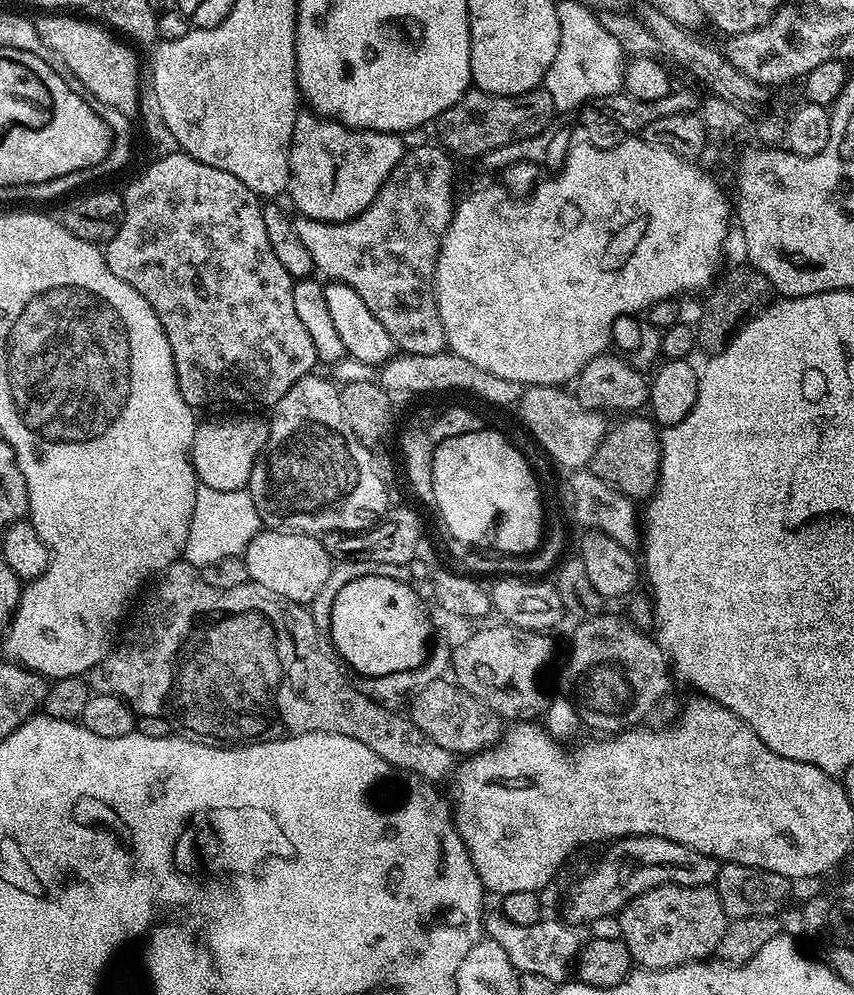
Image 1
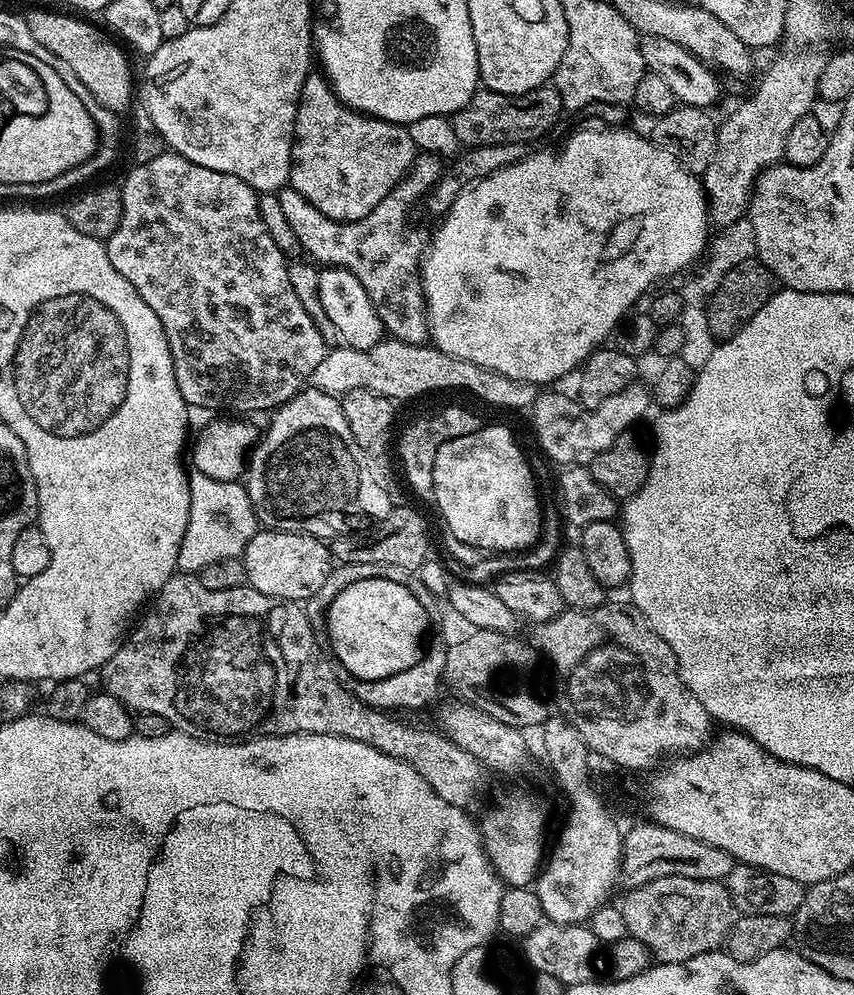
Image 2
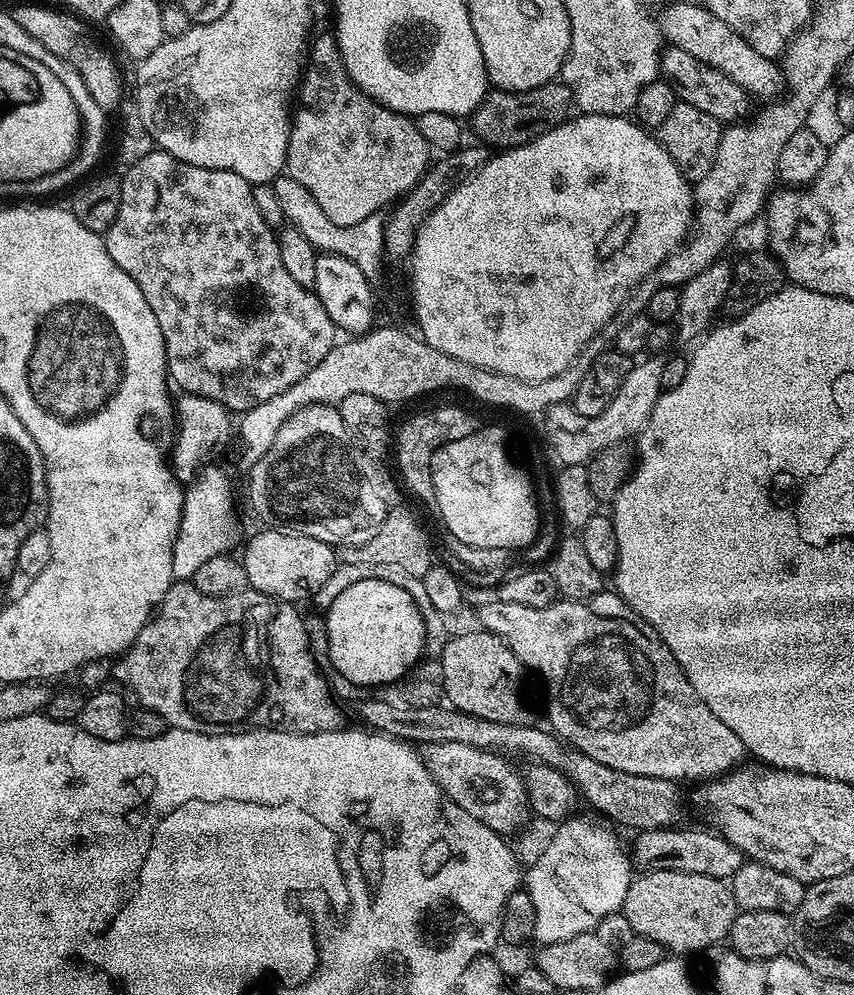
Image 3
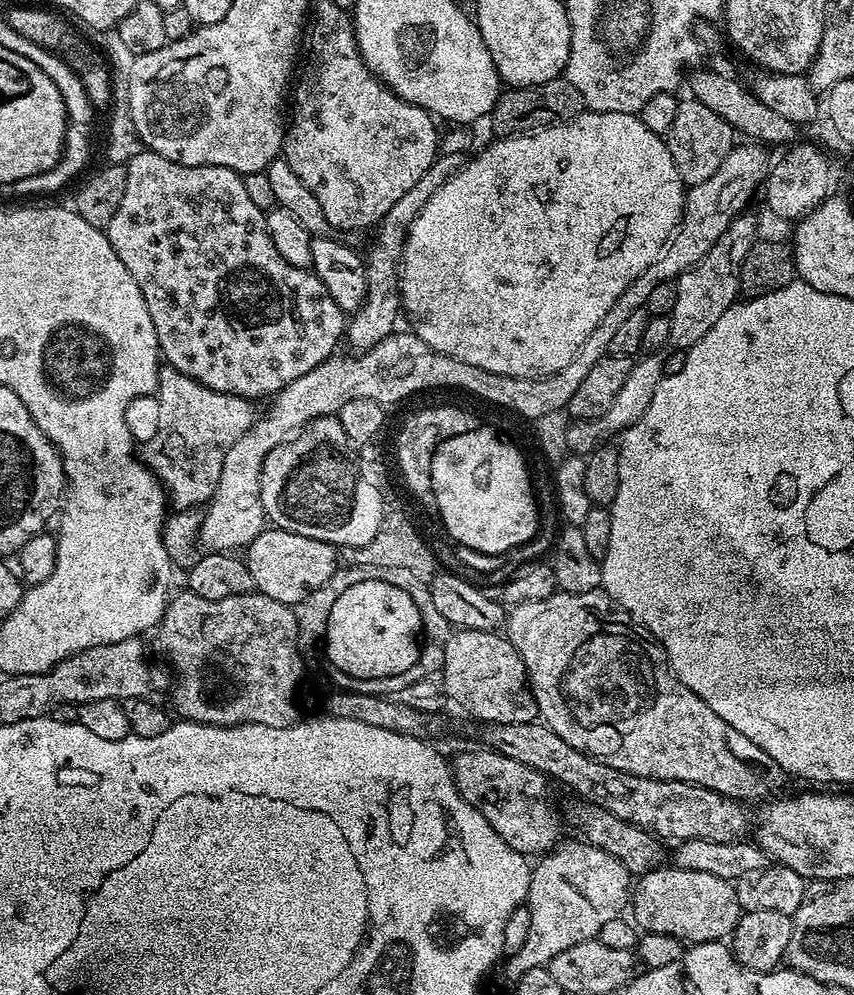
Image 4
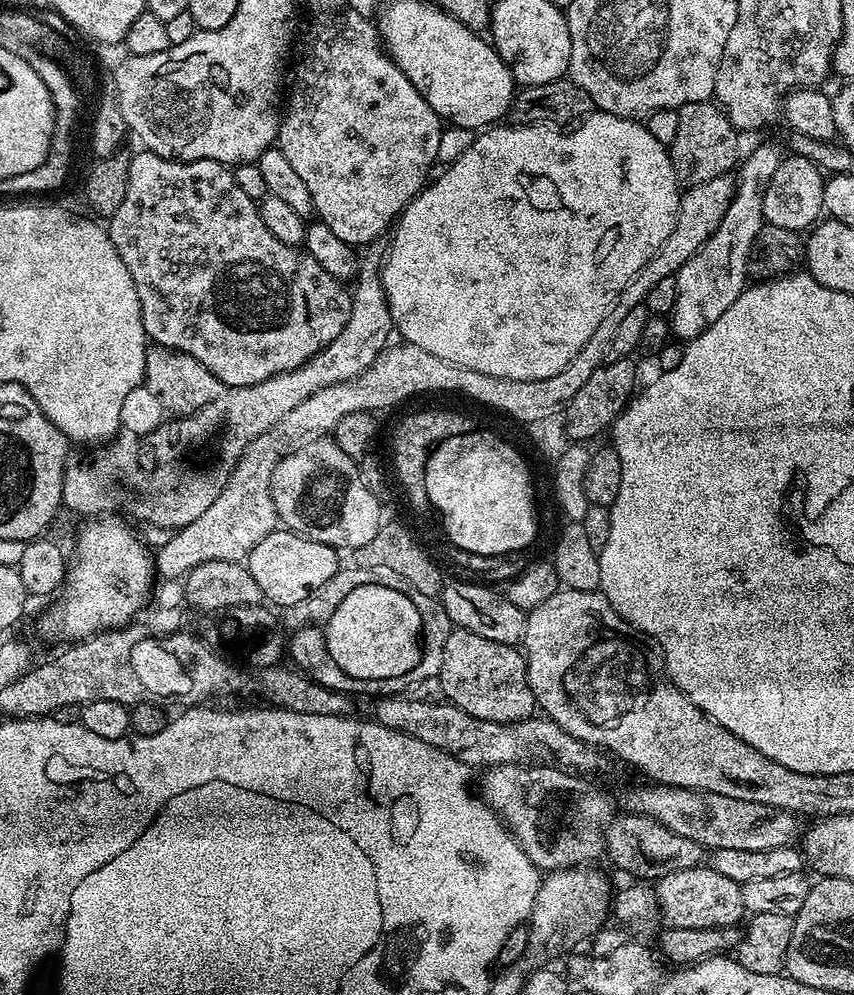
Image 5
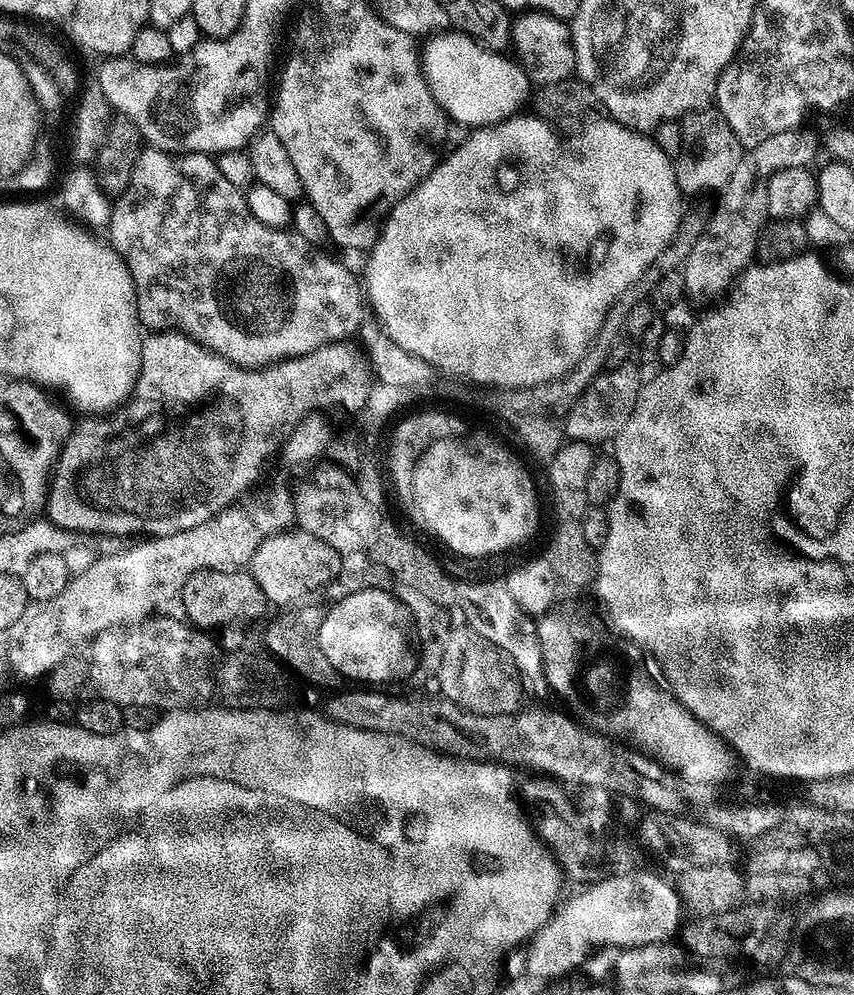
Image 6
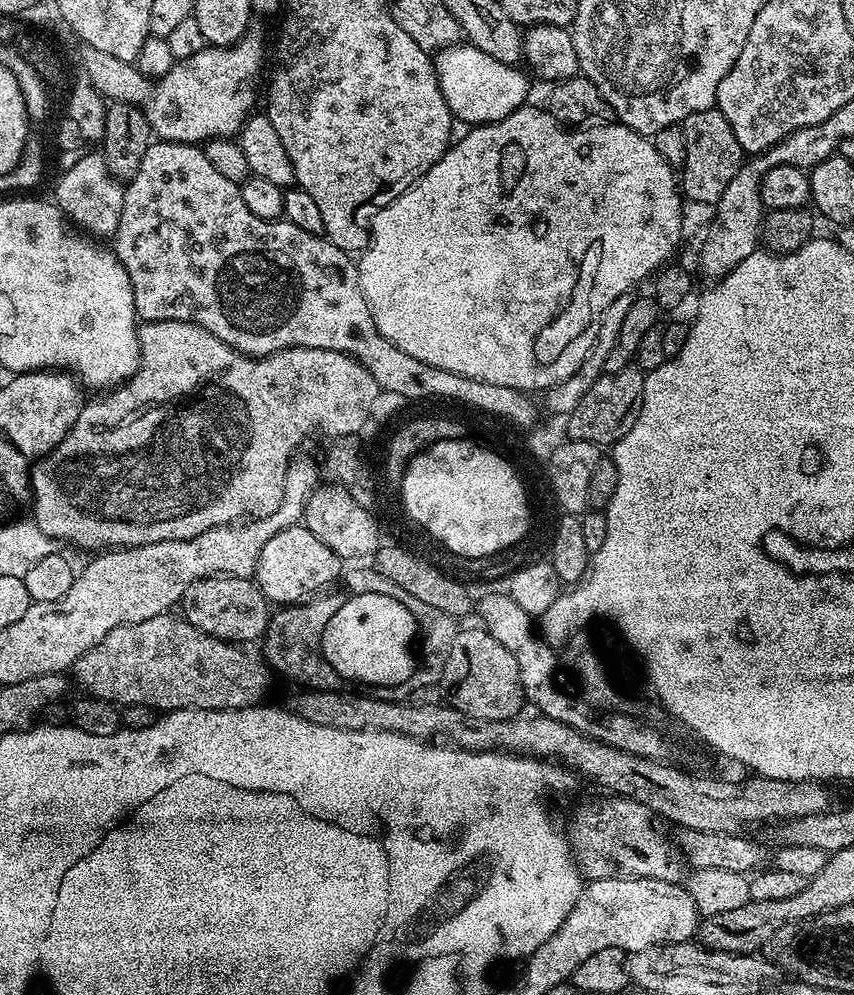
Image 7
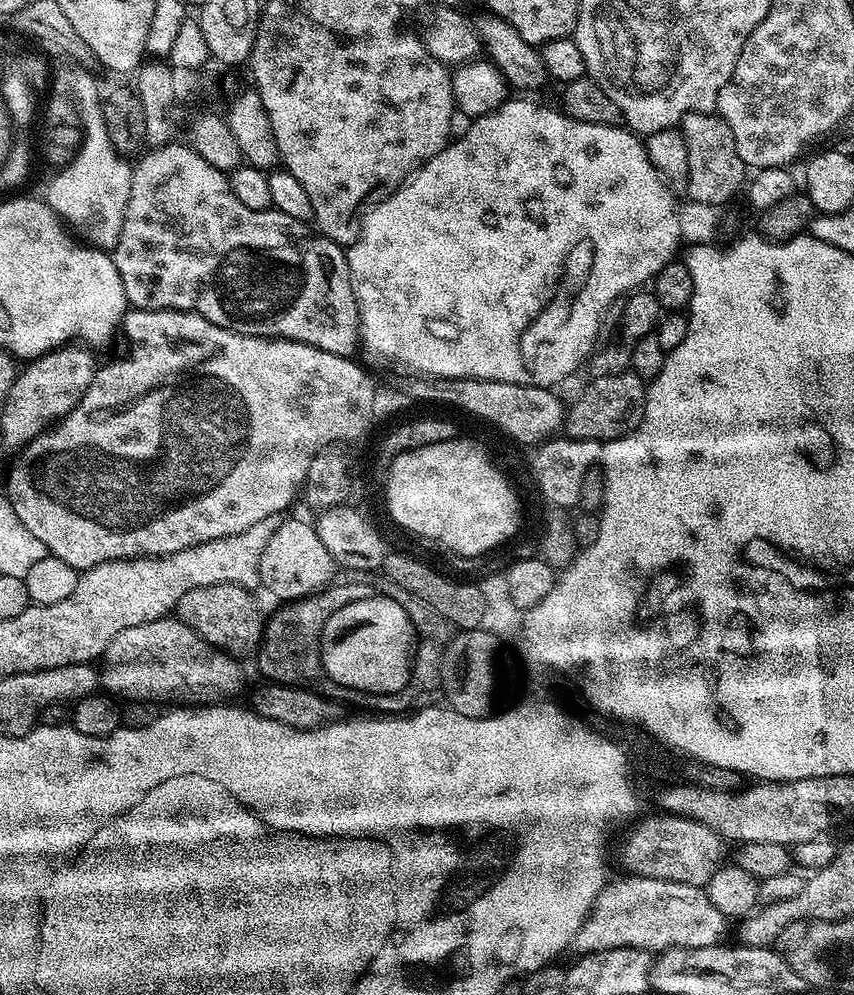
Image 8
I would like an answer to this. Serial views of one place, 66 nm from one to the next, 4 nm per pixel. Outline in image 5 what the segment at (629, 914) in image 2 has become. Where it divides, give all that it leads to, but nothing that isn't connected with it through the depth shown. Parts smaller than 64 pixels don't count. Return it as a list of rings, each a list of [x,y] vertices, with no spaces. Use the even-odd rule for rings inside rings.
[[[711,866],[678,870],[655,881],[658,916],[669,928],[731,928],[745,919],[740,885],[718,874]]]

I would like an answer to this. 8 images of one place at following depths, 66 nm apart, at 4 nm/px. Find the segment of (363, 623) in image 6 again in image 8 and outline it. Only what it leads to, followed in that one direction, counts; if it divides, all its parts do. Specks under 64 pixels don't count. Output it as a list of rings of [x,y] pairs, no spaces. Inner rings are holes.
[[[369,594],[364,600],[342,606],[326,622],[322,630],[321,658],[324,669],[335,683],[350,686],[357,690],[366,690],[374,694],[394,694],[413,683],[414,645],[417,634],[412,627],[411,618],[390,598],[379,594]]]

